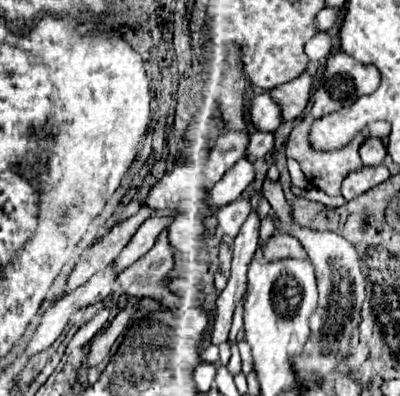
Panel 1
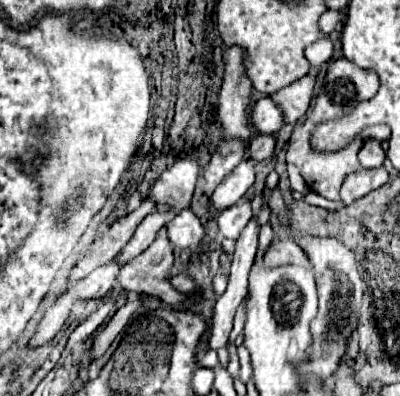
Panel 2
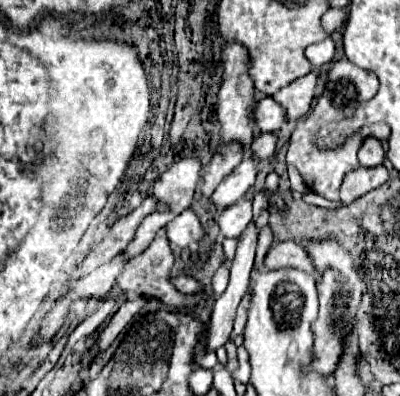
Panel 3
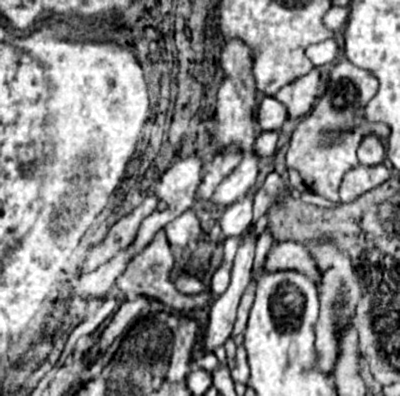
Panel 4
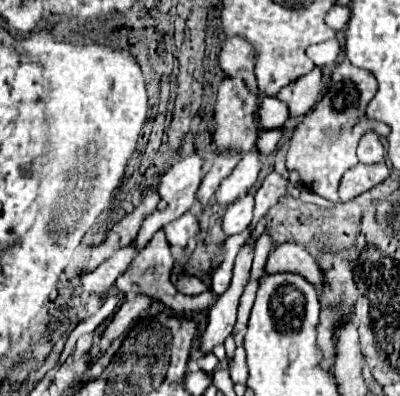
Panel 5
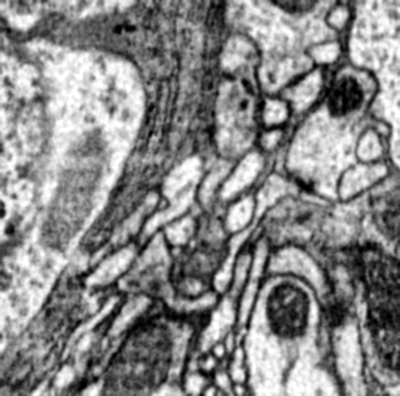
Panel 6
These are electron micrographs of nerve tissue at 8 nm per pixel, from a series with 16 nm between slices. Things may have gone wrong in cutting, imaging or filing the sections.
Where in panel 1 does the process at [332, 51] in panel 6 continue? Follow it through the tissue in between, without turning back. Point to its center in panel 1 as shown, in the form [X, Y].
[318, 48]

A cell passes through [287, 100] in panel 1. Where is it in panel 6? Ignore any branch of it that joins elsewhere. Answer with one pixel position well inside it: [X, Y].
[302, 94]

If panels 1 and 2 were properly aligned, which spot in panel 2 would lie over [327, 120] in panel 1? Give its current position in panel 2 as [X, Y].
[327, 124]

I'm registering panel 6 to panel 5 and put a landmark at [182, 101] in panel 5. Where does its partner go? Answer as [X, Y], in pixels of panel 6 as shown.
[182, 101]

